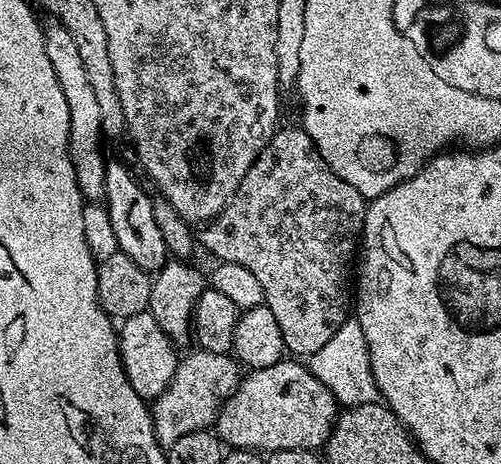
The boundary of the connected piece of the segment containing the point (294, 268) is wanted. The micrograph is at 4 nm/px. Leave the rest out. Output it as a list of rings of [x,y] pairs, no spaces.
[[[281,126],[274,131],[264,150],[255,158],[251,170],[243,178],[239,190],[233,195],[228,206],[200,229],[199,244],[204,251],[206,248],[211,255],[218,256],[216,259],[220,263],[235,262],[235,266],[247,266],[247,270],[251,270],[251,274],[255,274],[259,286],[263,286],[264,307],[269,308],[271,314],[275,314],[275,322],[279,322],[279,330],[283,330],[286,353],[297,358],[310,358],[327,345],[327,342],[331,341],[345,320],[350,319],[351,301],[355,296],[355,257],[358,255],[359,245],[362,243],[365,231],[366,207],[367,199],[365,196],[355,190],[350,182],[341,180],[332,172],[331,166],[321,157],[315,142],[308,136],[303,127],[284,128]]]

